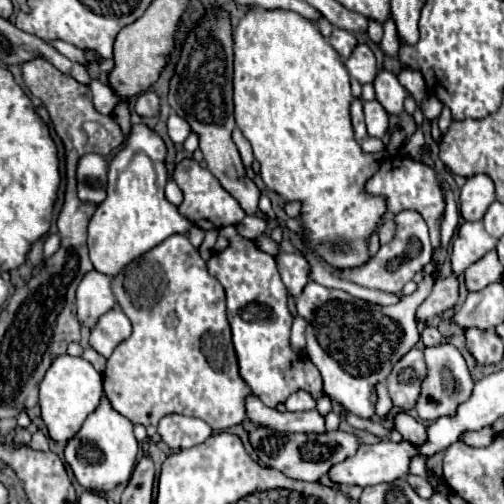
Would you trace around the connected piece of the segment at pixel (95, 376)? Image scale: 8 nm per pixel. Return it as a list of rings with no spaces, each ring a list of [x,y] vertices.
[[[68,353],[58,355],[50,369],[46,371],[44,379],[40,381],[40,409],[42,421],[48,427],[48,433],[54,441],[66,443],[70,435],[76,435],[78,427],[82,427],[86,415],[98,407],[102,395],[102,375],[82,357],[72,357]]]

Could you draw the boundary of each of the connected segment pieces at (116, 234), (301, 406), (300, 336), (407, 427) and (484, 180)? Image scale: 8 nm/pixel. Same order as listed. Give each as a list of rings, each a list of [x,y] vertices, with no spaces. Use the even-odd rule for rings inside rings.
[[[144,123],[132,125],[130,135],[126,139],[126,147],[122,147],[108,165],[106,199],[96,207],[96,211],[90,219],[90,225],[88,225],[88,249],[90,249],[90,259],[92,259],[96,271],[100,271],[104,275],[118,275],[118,271],[122,271],[124,265],[128,265],[138,255],[150,251],[152,247],[156,247],[170,235],[190,231],[192,223],[164,195],[164,185],[168,181],[168,171],[166,171],[164,161],[166,161],[164,139]]]
[[[298,389],[294,391],[288,399],[286,399],[286,409],[288,411],[306,411],[306,409],[314,409],[316,407],[316,401],[314,397],[304,391],[304,389]]]
[[[294,319],[292,323],[292,333],[290,333],[290,343],[292,343],[292,349],[298,353],[298,351],[304,351],[304,345],[306,345],[306,339],[304,339],[304,329],[306,329],[306,323],[302,323],[302,319]]]
[[[398,411],[392,421],[394,421],[394,429],[400,431],[400,435],[404,439],[410,439],[410,443],[422,443],[422,439],[426,439],[426,427],[424,427],[424,423],[416,421],[406,411]]]
[[[478,173],[466,179],[460,189],[460,213],[466,221],[478,221],[494,201],[494,183],[488,175]]]

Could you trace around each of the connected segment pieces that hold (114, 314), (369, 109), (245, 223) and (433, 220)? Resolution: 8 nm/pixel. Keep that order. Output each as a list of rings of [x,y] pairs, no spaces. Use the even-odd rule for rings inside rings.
[[[110,309],[90,329],[90,347],[102,357],[110,357],[114,347],[132,333],[130,319],[120,309]]]
[[[376,99],[364,101],[364,115],[370,137],[384,137],[388,133],[388,113]]]
[[[246,215],[242,219],[242,223],[236,225],[238,227],[238,233],[248,237],[248,239],[256,239],[260,235],[266,233],[266,227],[268,227],[268,219],[262,217],[262,215]]]
[[[402,155],[388,157],[380,163],[380,169],[366,181],[364,191],[368,195],[384,197],[386,209],[390,213],[398,213],[398,211],[404,211],[404,209],[418,211],[424,217],[424,221],[430,229],[432,245],[438,247],[438,243],[440,243],[440,223],[442,223],[442,217],[444,217],[444,209],[446,209],[446,193],[440,185],[438,171],[430,169],[428,165],[424,165],[422,161],[416,161],[412,157],[402,157]],[[412,169],[418,169],[418,171],[412,171]]]

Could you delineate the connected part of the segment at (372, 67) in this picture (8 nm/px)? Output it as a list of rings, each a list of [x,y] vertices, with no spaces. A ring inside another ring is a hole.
[[[362,43],[354,47],[352,55],[346,59],[346,67],[348,67],[350,77],[358,79],[362,85],[372,83],[376,73],[378,73],[372,49],[368,45],[362,45]]]

